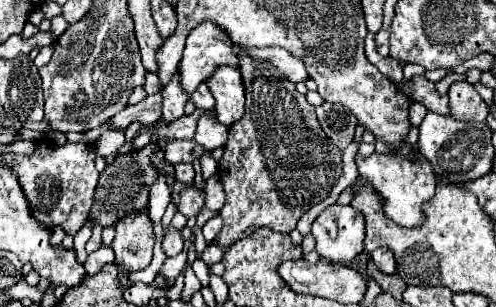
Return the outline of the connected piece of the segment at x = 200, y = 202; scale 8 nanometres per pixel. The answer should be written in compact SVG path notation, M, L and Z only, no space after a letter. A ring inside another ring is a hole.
M185 187L181 191L181 205L179 211L185 217L195 217L199 213L199 209L203 209L205 205L205 193L199 191L197 187Z

